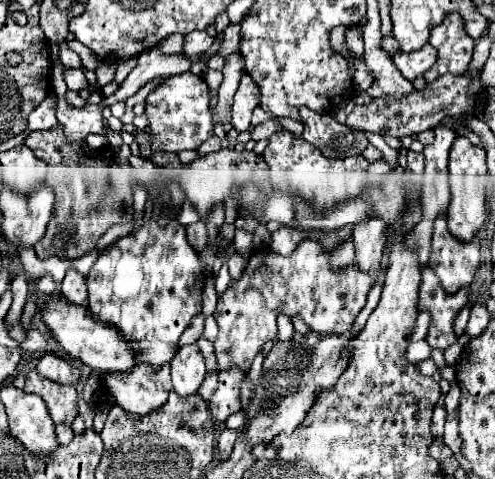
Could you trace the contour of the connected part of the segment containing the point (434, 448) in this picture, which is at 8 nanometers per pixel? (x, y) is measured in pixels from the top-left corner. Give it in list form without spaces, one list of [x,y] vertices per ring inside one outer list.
[[[441,437],[434,438],[432,444],[429,447],[429,454],[438,462],[454,456],[452,450],[443,442]]]

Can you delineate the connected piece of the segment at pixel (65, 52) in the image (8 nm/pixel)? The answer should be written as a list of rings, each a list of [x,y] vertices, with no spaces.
[[[66,42],[60,44],[60,60],[62,60],[62,64],[68,66],[68,68],[82,68],[80,56],[78,56],[76,52],[72,52],[72,50],[66,46]]]

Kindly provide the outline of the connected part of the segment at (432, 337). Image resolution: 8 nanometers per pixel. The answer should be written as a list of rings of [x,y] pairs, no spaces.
[[[430,268],[422,270],[422,282],[420,282],[420,300],[418,310],[428,310],[432,314],[432,324],[426,336],[426,342],[432,348],[448,348],[456,342],[456,334],[452,330],[452,322],[456,314],[468,304],[470,288],[460,288],[454,296],[446,296],[442,292],[438,278]]]

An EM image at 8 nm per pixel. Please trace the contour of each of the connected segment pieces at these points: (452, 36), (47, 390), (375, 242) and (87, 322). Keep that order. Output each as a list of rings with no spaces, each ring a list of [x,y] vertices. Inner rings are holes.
[[[458,12],[448,14],[446,20],[442,20],[442,24],[434,26],[434,32],[430,34],[430,44],[438,50],[438,60],[424,74],[426,82],[434,82],[448,72],[462,74],[468,70],[468,64],[472,60],[474,40],[466,34],[462,16]]]
[[[30,370],[26,376],[24,390],[38,394],[46,402],[54,424],[72,424],[72,420],[78,414],[76,410],[78,392],[72,384],[68,386],[54,384],[52,380],[46,380],[44,376],[38,376],[36,370]]]
[[[370,218],[366,222],[356,224],[354,228],[354,250],[356,250],[356,264],[362,272],[378,278],[380,260],[382,260],[382,244],[384,244],[384,230],[386,222],[380,218]]]
[[[54,296],[42,308],[42,316],[44,316],[44,322],[50,328],[52,336],[64,348],[64,352],[68,352],[72,358],[80,358],[92,370],[130,372],[136,366],[134,352],[130,352],[130,344],[126,344],[126,340],[122,340],[122,332],[118,332],[114,326],[108,326],[108,324],[96,320],[86,306],[68,304],[64,298]]]

